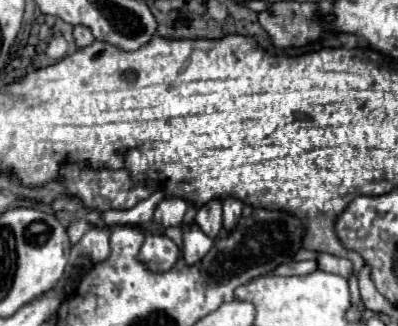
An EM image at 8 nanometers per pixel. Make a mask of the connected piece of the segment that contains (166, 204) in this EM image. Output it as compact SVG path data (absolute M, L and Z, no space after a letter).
M169 197L169 199L161 201L159 207L155 209L153 221L161 223L163 227L179 225L183 221L183 215L185 215L187 207L189 207L187 199L183 199L183 197Z

